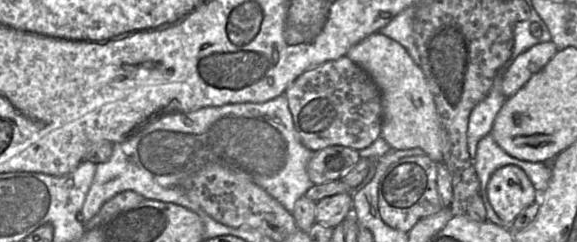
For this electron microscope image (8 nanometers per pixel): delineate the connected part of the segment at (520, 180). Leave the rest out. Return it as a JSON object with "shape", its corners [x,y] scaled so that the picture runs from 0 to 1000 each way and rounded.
{"shape":[[[894,682],[861,698],[844,760],[846,826],[875,930],[884,930],[898,884],[934,822],[912,715]]]}

